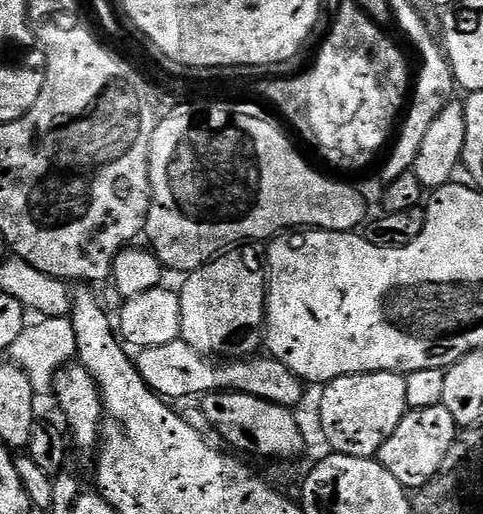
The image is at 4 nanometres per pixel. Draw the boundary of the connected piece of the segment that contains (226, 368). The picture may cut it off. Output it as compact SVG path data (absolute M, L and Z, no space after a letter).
M180 340L171 344L159 344L159 348L137 350L135 365L145 383L166 400L185 398L188 394L204 396L212 394L215 390L223 390L235 394L259 396L259 400L264 402L274 402L280 406L294 408L307 394L306 383L279 360L268 356L246 356L214 361L212 357L195 352L195 348Z

